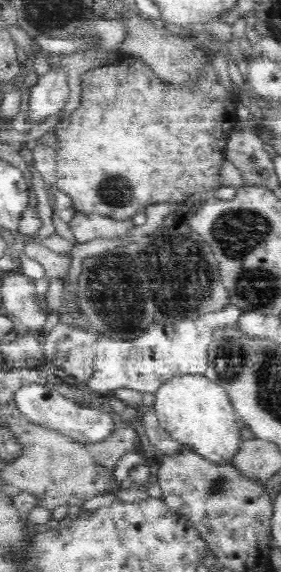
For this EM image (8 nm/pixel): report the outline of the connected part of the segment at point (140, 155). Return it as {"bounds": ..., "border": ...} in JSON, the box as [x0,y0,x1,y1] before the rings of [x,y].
{"bounds":[54,56,236,220],"border":[[[122,56],[117,65],[83,71],[80,79],[79,106],[70,116],[62,116],[60,128],[58,124],[55,126],[58,142],[54,143],[56,186],[70,196],[76,212],[126,220],[156,202],[182,200],[196,192],[215,191],[221,186],[219,169],[226,157],[228,136],[235,130],[236,96],[223,88],[213,67],[194,90],[167,86],[150,67],[128,56]]]}

